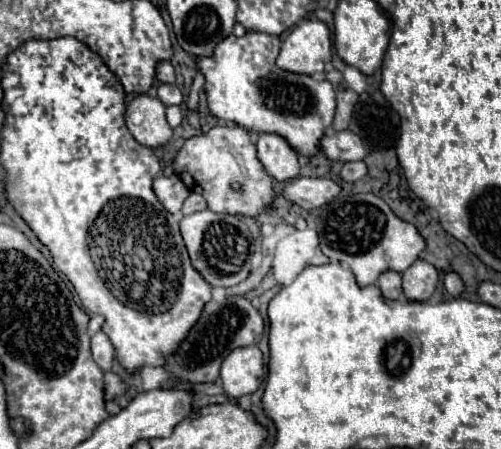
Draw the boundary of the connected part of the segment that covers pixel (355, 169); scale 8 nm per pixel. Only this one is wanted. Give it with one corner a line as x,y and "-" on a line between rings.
351,161
351,163
345,163
341,169
341,177
345,181
359,181
365,175
367,175
365,161

